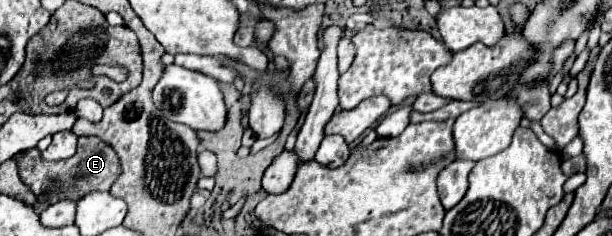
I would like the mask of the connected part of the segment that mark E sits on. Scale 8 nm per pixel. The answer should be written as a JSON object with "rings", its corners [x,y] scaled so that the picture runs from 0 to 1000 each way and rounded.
{"rings":[[[160,576],[127,585],[127,636],[114,678],[75,686],[65,669],[62,627],[33,644],[26,661],[26,678],[29,678],[29,737],[33,737],[36,771],[56,814],[56,831],[69,864],[88,864],[105,839],[127,847],[154,805],[180,805],[180,788],[199,729],[199,703],[196,703],[196,678],[193,678],[186,627],[176,619],[170,593],[163,593]]]}

